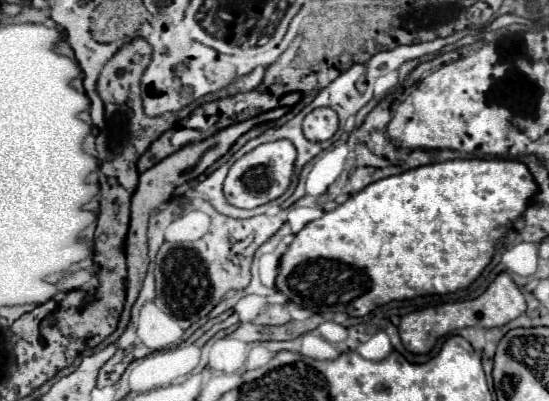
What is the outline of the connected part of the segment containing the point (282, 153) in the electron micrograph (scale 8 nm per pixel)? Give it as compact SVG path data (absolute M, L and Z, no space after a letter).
M274 140L274 142L260 144L258 148L244 154L240 160L236 160L230 166L222 188L226 200L236 208L256 208L276 200L286 192L290 184L294 160L296 160L296 148L294 144L290 144L290 140Z

